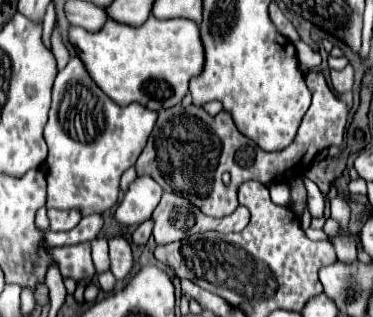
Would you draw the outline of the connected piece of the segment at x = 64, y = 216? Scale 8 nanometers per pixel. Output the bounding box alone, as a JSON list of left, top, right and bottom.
[47,209,81,231]

